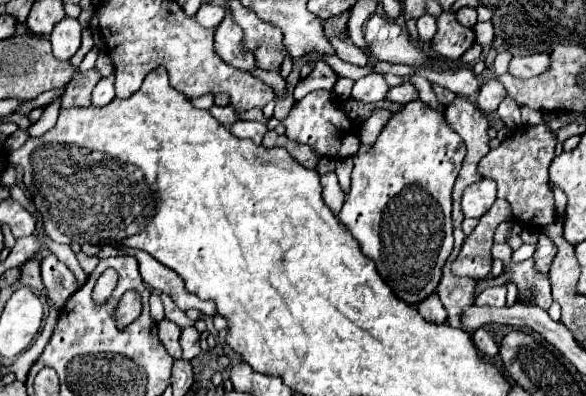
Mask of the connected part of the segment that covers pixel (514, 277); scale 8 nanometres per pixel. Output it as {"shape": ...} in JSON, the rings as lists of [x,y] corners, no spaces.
{"shape":[[[502,243],[494,245],[492,247],[492,255],[494,255],[494,259],[500,259],[504,263],[506,271],[498,277],[477,281],[474,294],[477,296],[488,287],[514,283],[518,287],[518,297],[520,299],[528,297],[532,305],[548,309],[552,305],[550,281],[540,271],[534,269],[534,259],[528,259],[528,261],[522,261],[522,263],[514,263],[512,261],[512,253],[502,251],[502,249],[510,249],[510,247],[502,245]]]}

